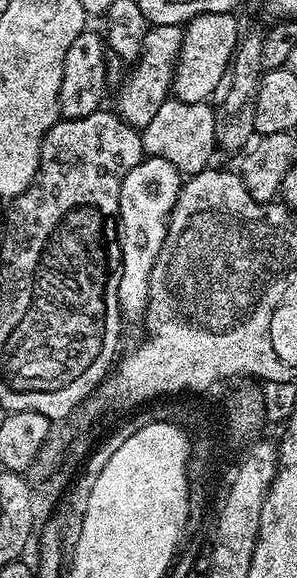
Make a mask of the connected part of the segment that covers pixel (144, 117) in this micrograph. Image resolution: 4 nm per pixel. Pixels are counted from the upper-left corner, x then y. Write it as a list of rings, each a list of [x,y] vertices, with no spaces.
[[[152,26],[145,36],[141,47],[141,56],[128,70],[128,77],[121,89],[115,93],[117,106],[115,112],[122,117],[132,129],[138,131],[151,123],[151,118],[159,112],[165,101],[170,100],[173,71],[177,63],[177,52],[181,50],[182,26]]]

